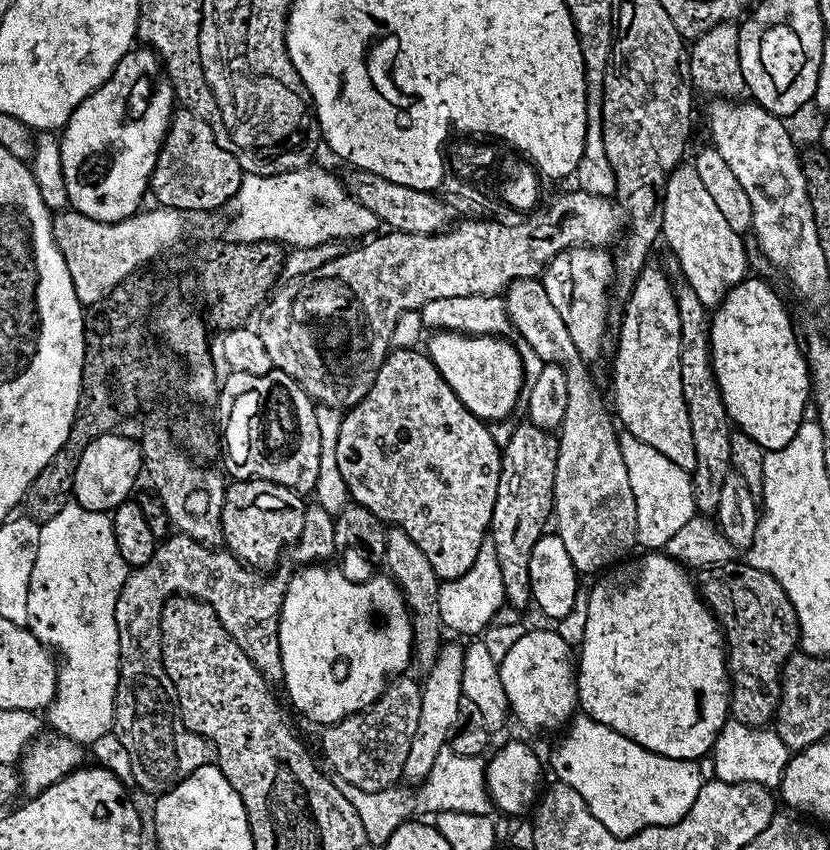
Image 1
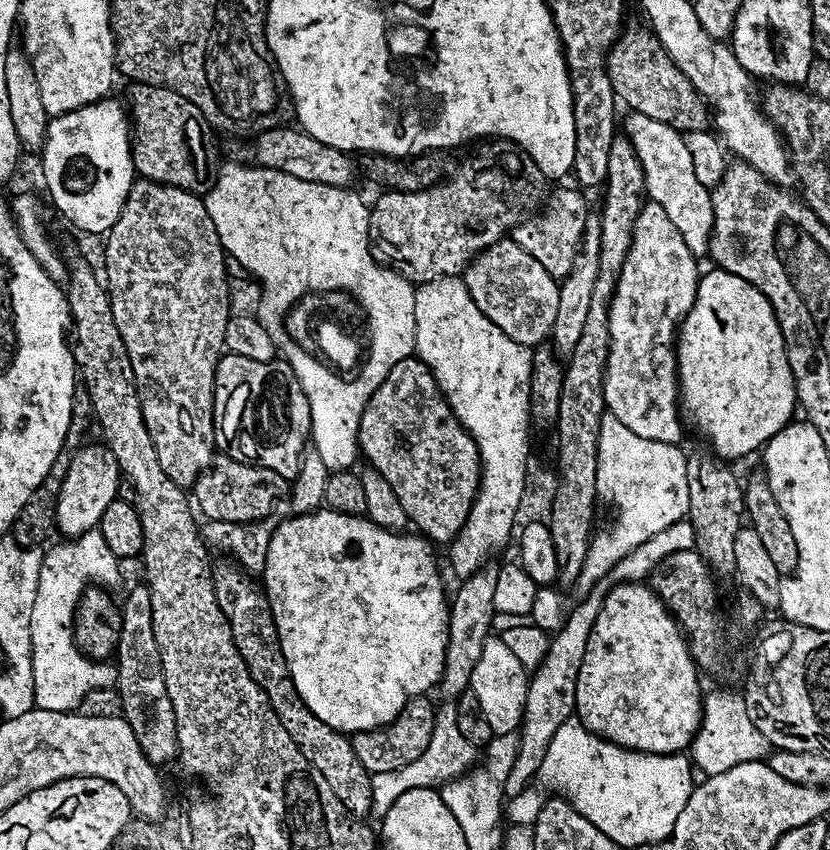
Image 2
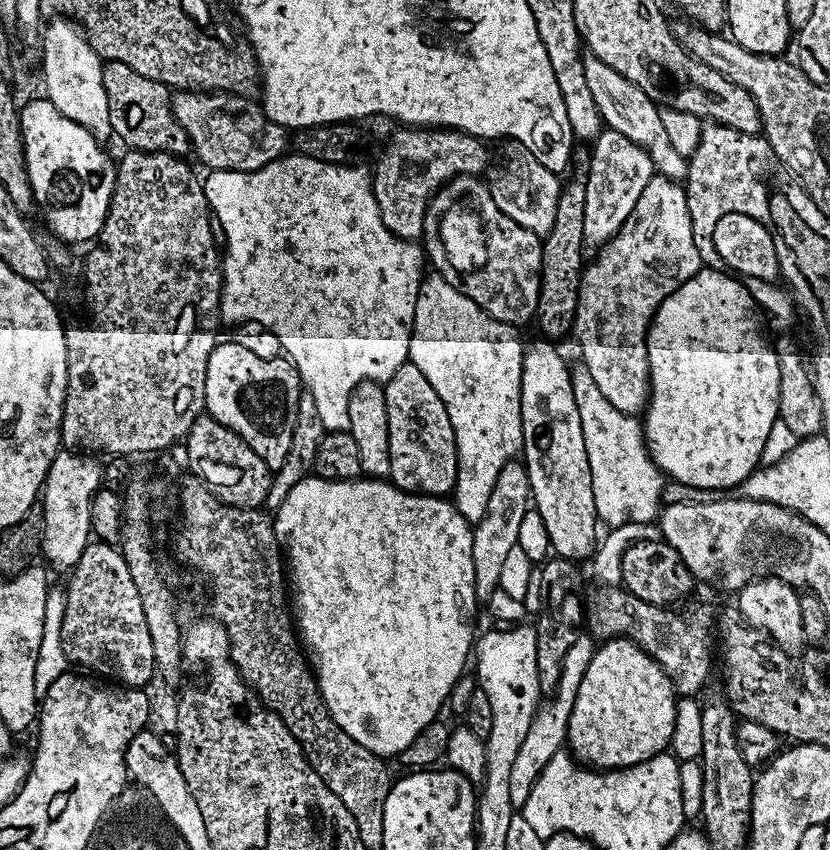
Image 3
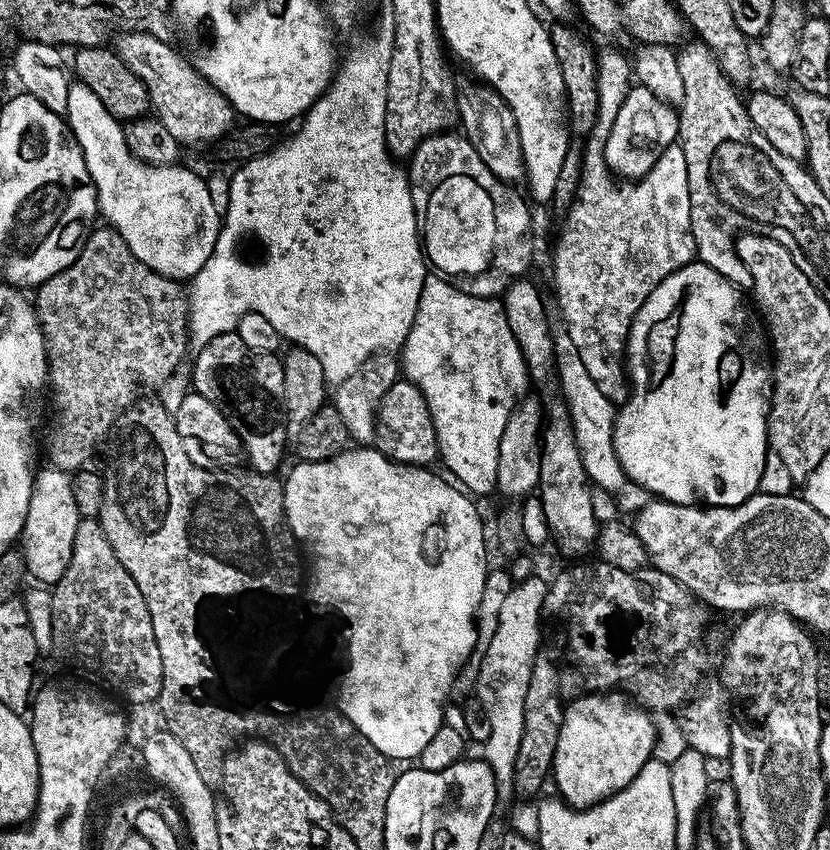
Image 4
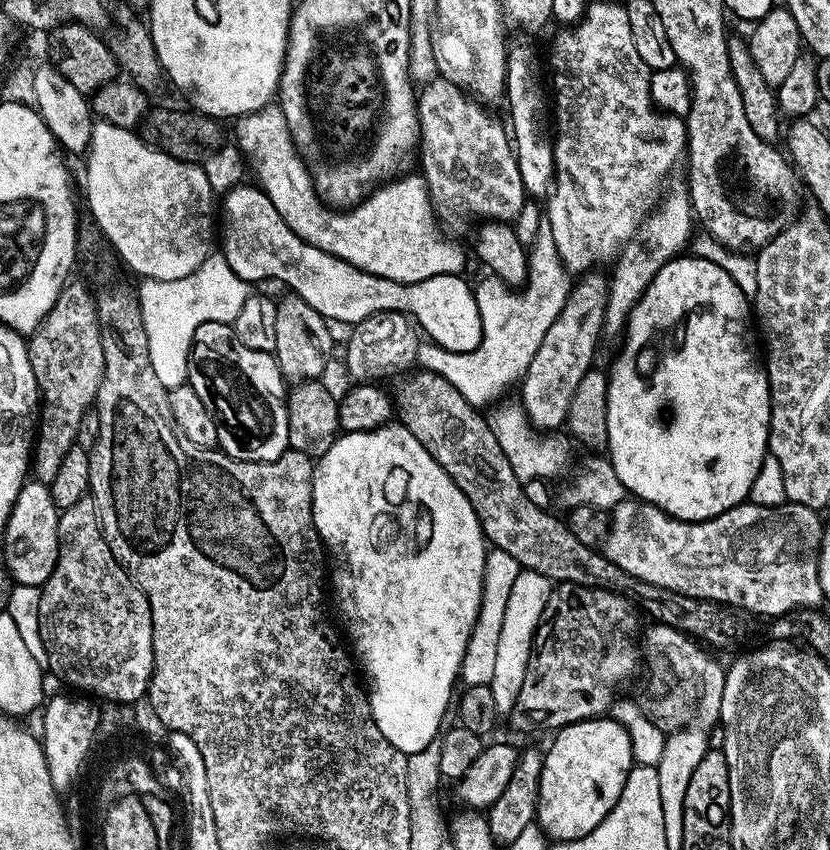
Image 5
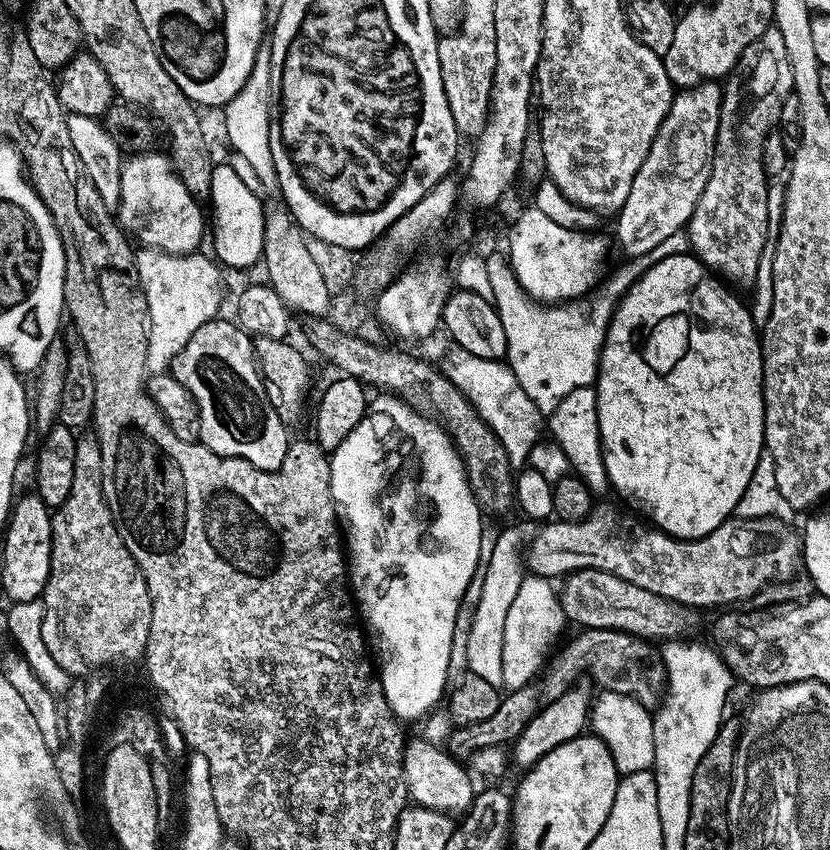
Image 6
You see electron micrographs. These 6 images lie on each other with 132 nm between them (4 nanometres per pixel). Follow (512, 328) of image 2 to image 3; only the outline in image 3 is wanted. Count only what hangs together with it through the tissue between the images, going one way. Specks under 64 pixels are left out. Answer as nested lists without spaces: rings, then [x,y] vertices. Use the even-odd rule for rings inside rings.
[[[455,176],[428,203],[422,248],[426,260],[450,286],[470,298],[496,321],[513,326],[536,315],[540,289],[542,238],[507,218],[494,205],[483,179]]]

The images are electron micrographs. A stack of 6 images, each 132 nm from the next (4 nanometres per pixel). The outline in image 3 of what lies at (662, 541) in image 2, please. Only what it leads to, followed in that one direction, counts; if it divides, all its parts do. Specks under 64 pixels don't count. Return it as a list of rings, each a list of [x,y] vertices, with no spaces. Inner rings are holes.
[[[583,362],[571,365],[574,399],[578,406],[582,422],[582,435],[585,438],[586,455],[590,462],[590,475],[593,478],[593,498],[597,507],[597,518],[601,525],[616,528],[608,537],[599,541],[591,557],[592,572],[604,586],[620,584],[622,574],[622,554],[636,540],[661,539],[659,527],[655,523],[644,524],[647,520],[655,521],[662,508],[660,491],[666,485],[656,463],[648,455],[648,445],[644,439],[644,429],[636,416],[627,416],[622,410],[610,406],[602,398],[590,370]],[[627,520],[637,520],[640,525],[624,524]],[[620,524],[620,525],[619,525]],[[580,634],[574,646],[566,652],[562,662],[561,677],[551,698],[545,699],[534,714],[534,722],[530,722],[530,731],[514,757],[514,766],[510,769],[510,802],[513,809],[523,809],[526,798],[530,798],[530,790],[534,790],[534,782],[546,770],[546,762],[554,758],[565,747],[568,738],[570,710],[574,710],[574,698],[578,698],[578,686],[582,686],[582,674],[586,674],[586,666],[590,666],[590,658],[594,651],[594,640],[591,635]]]

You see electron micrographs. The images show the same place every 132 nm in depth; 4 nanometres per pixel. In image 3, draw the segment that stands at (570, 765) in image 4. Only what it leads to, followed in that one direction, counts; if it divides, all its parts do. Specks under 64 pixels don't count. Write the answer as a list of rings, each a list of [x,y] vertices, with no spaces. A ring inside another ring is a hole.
[[[623,638],[605,640],[593,651],[590,666],[586,666],[586,674],[582,674],[582,686],[578,686],[578,698],[574,698],[574,710],[570,710],[567,747],[577,761],[585,760],[580,762],[596,770],[629,768],[646,762],[652,756],[661,755],[671,745],[677,699],[671,678],[652,656],[647,656],[632,641]]]

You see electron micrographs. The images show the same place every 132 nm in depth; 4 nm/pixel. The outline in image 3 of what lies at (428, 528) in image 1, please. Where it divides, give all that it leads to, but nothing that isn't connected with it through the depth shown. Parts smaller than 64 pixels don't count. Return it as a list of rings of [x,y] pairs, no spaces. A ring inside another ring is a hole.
[[[409,362],[401,366],[384,384],[384,397],[386,398],[386,426],[390,430],[391,483],[403,492],[419,492],[421,496],[447,497],[456,487],[458,454],[454,426],[445,423],[446,417],[443,411],[438,410],[434,386],[430,386],[426,374],[422,374],[418,366]],[[411,388],[420,391],[421,408],[411,408],[407,398],[400,396],[400,392],[408,392]],[[436,424],[444,425],[440,429],[436,428]],[[443,456],[445,456],[444,468],[440,468],[436,460],[442,459]],[[419,464],[420,468],[416,468]]]

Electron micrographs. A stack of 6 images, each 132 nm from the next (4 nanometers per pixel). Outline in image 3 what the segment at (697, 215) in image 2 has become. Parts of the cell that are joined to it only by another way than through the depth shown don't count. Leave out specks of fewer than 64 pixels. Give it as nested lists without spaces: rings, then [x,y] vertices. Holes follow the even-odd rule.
[[[585,55],[584,69],[586,70],[586,82],[594,97],[595,104],[602,114],[605,125],[611,131],[625,136],[630,142],[634,142],[646,154],[650,154],[653,169],[659,175],[668,180],[683,181],[688,175],[688,161],[682,154],[674,151],[666,135],[666,129],[662,126],[660,108],[638,86],[634,86],[622,74],[616,70],[610,70],[597,56]]]

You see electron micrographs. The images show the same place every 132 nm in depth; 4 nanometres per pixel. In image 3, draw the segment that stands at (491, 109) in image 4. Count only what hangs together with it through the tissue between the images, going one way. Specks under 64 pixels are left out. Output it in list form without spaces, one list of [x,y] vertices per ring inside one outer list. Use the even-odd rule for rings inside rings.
[[[508,146],[504,152],[504,165],[500,168],[500,173],[493,180],[487,181],[489,192],[491,192],[494,205],[506,214],[507,218],[512,218],[526,230],[532,230],[534,234],[544,237],[554,226],[554,213],[558,210],[558,198],[562,180],[557,173],[546,170],[530,150],[519,146]]]

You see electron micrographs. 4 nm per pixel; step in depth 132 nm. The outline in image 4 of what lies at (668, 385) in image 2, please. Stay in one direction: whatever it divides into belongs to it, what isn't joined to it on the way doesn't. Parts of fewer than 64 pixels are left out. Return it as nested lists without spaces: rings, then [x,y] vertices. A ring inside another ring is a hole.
[[[608,48],[604,53],[599,53],[596,61],[596,124],[587,137],[588,145],[583,145],[576,199],[563,217],[564,225],[560,228],[560,237],[552,252],[558,301],[562,306],[570,339],[578,350],[578,358],[582,358],[590,378],[594,378],[594,386],[598,386],[598,390],[602,390],[602,394],[606,394],[606,398],[610,398],[610,402],[617,406],[623,404],[630,395],[626,349],[633,318],[646,298],[650,298],[654,286],[658,286],[658,282],[662,282],[662,278],[669,276],[675,268],[693,263],[696,253],[696,240],[690,222],[686,154],[679,143],[673,142],[663,149],[652,169],[635,182],[617,182],[613,173],[608,171],[608,163],[604,161],[604,139],[612,131],[616,115],[620,113],[622,102],[628,97],[628,89],[633,84],[634,64],[629,57],[627,60],[616,48]]]

